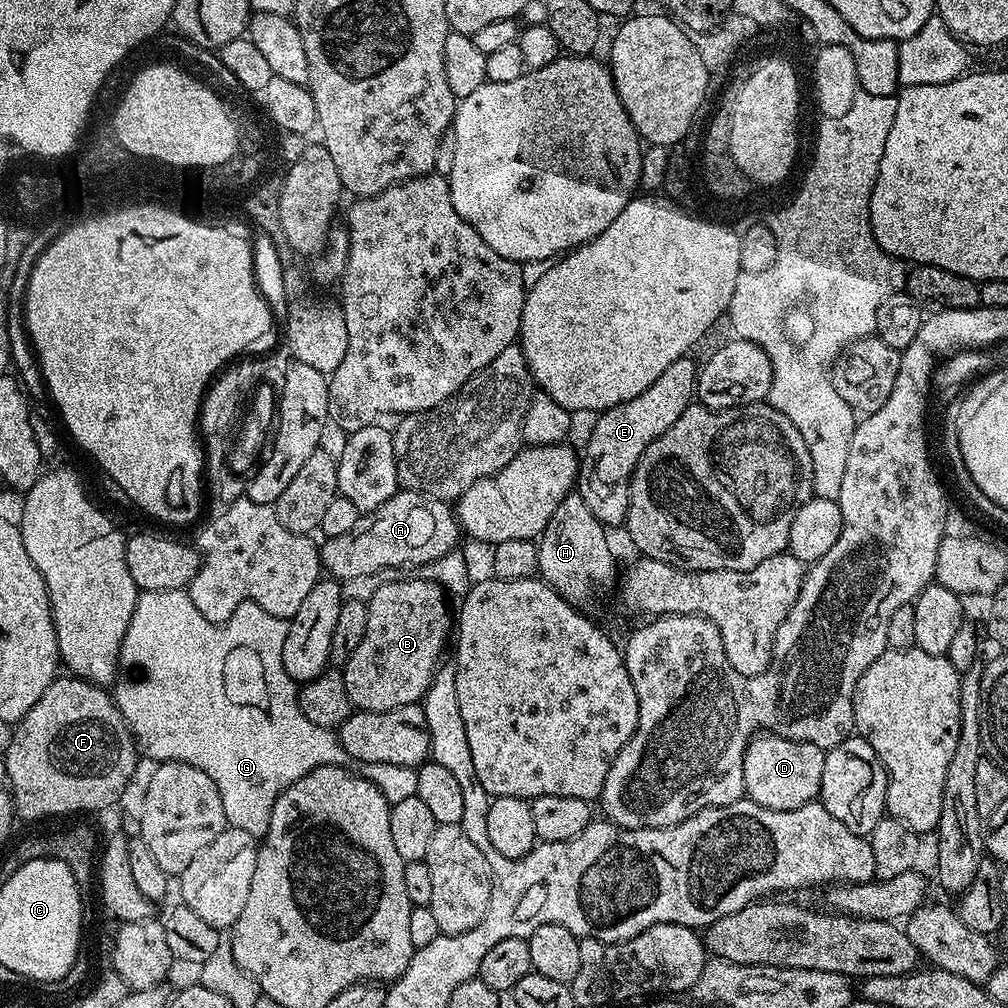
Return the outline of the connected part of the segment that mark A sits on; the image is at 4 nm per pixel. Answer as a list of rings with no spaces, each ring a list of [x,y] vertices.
[[[397,490],[382,506],[363,513],[346,534],[327,537],[319,545],[320,563],[329,577],[340,582],[374,574],[386,567],[416,570],[453,551],[459,540],[462,540],[460,523],[445,501],[433,500],[420,492]]]

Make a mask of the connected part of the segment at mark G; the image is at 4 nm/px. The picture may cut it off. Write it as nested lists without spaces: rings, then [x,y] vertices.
[[[179,588],[178,590],[158,590],[157,592],[140,592],[136,598],[134,614],[130,618],[130,626],[122,638],[120,647],[120,659],[118,661],[118,679],[115,681],[114,699],[118,710],[124,716],[124,721],[128,723],[128,728],[136,741],[136,747],[141,753],[144,752],[152,759],[152,762],[167,762],[176,760],[180,764],[189,764],[202,774],[206,774],[218,786],[218,794],[222,798],[222,810],[228,819],[227,827],[246,830],[246,834],[257,838],[263,838],[266,830],[270,826],[270,814],[272,807],[278,797],[286,789],[298,782],[310,770],[322,766],[344,766],[349,763],[346,750],[342,750],[340,737],[331,728],[314,726],[306,714],[302,714],[298,699],[297,681],[291,680],[286,674],[286,666],[282,666],[282,642],[286,642],[288,633],[288,621],[270,615],[262,606],[258,606],[252,600],[244,600],[234,610],[234,614],[226,624],[210,624],[202,614],[198,614],[198,606],[190,602],[187,591]]]

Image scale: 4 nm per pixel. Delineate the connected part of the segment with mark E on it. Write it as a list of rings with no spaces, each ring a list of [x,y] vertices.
[[[691,355],[678,358],[678,362],[674,362],[674,366],[667,368],[652,385],[646,386],[646,390],[642,390],[642,394],[638,394],[638,398],[630,398],[630,402],[622,402],[595,417],[596,425],[593,426],[592,433],[588,436],[588,445],[585,446],[584,452],[582,448],[578,473],[578,494],[586,502],[586,506],[590,506],[590,514],[594,514],[594,518],[598,518],[600,524],[605,526],[623,525],[627,521],[630,482],[646,446],[650,446],[650,442],[654,442],[654,438],[666,434],[666,430],[670,430],[670,426],[674,426],[674,422],[678,422],[678,418],[682,418],[684,411],[693,404],[698,364],[692,359]]]

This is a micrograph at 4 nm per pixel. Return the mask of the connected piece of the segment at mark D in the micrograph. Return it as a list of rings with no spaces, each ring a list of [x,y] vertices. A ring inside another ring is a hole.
[[[757,734],[744,755],[744,790],[747,799],[770,810],[793,812],[813,803],[820,795],[825,749],[801,740]]]

